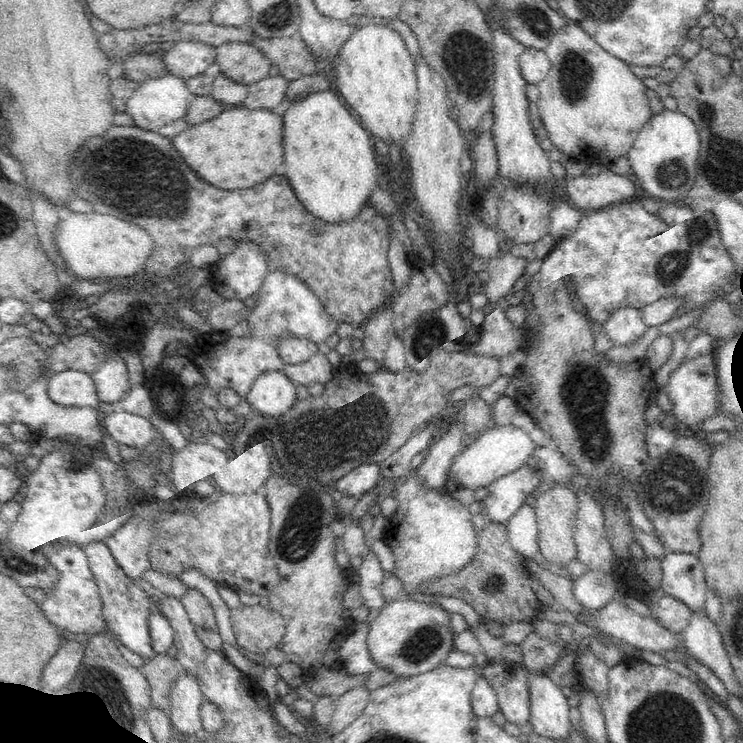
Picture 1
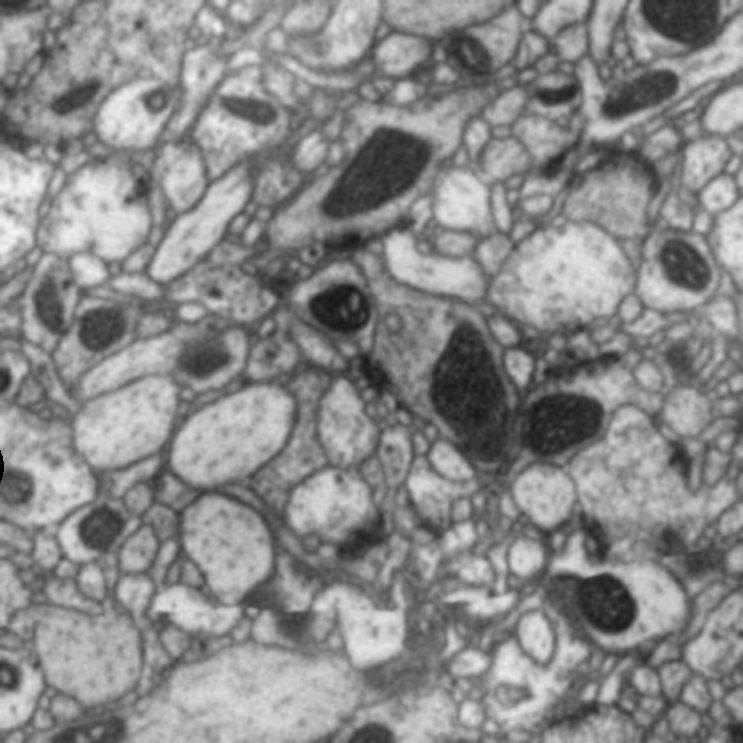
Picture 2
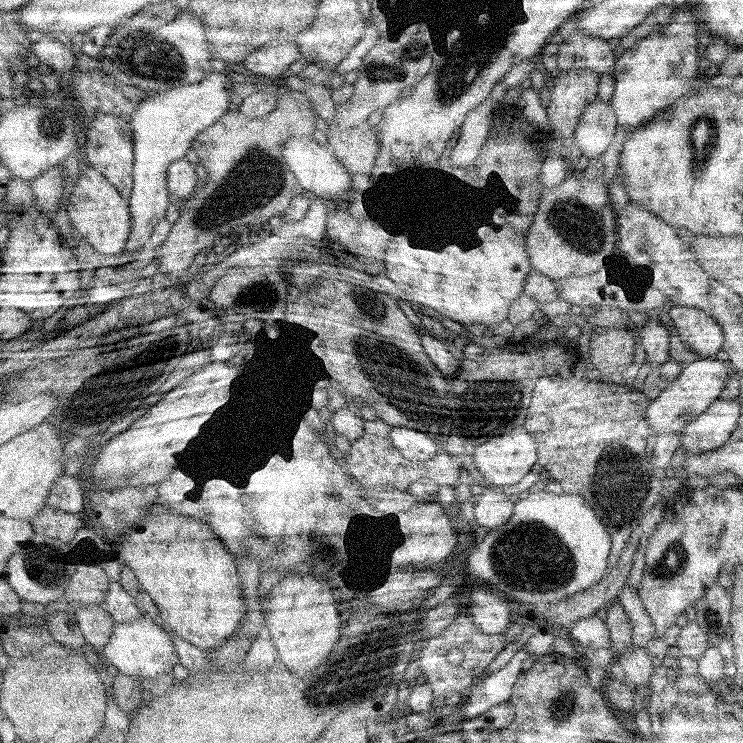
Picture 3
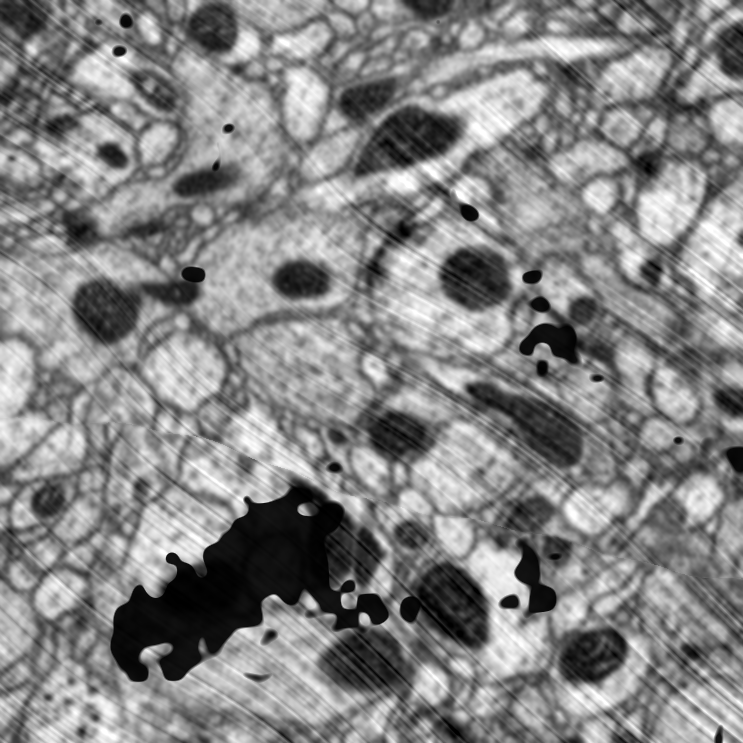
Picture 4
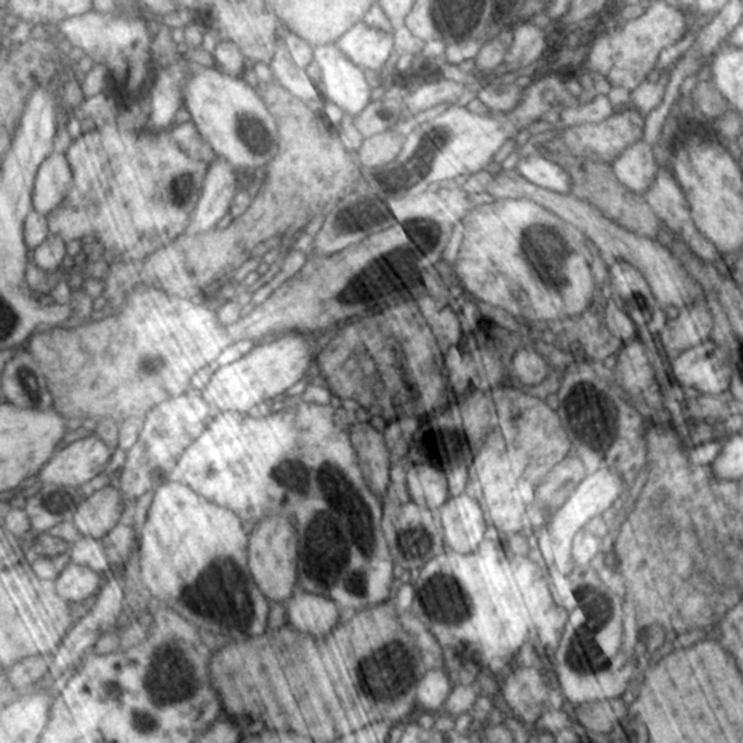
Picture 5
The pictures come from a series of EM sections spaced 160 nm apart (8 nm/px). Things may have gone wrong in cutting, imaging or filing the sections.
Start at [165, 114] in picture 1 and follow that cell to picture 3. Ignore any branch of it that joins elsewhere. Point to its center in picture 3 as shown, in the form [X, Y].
[143, 650]

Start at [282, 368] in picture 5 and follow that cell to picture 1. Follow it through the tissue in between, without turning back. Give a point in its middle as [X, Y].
[331, 165]

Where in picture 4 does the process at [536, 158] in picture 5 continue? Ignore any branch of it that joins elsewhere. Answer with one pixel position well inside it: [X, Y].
[466, 190]

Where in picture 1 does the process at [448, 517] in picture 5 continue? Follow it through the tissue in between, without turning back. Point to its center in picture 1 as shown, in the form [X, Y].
[133, 431]

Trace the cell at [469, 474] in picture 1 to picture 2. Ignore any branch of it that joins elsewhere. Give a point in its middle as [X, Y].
[460, 203]

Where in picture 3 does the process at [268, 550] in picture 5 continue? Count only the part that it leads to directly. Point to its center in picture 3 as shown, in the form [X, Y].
[305, 626]

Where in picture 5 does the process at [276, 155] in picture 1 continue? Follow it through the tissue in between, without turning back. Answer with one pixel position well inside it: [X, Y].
[196, 558]

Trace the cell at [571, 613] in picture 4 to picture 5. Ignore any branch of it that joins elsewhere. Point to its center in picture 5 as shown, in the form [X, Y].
[594, 493]

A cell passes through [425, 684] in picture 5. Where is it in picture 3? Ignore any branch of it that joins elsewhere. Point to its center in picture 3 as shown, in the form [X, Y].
[489, 612]

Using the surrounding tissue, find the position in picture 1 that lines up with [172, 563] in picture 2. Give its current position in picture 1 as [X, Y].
[220, 91]

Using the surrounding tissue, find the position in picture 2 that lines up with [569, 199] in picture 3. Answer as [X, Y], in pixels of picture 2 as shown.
[678, 248]

